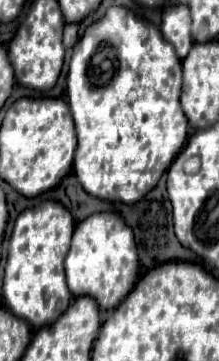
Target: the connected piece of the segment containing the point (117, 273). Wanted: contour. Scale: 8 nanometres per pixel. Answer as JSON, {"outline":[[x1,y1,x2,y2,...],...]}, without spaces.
{"outline":[[93,213,77,223,73,243,65,259,67,285,73,295,91,295,101,309,113,309,133,289,139,273,137,245,131,227,125,225,119,213]]}

